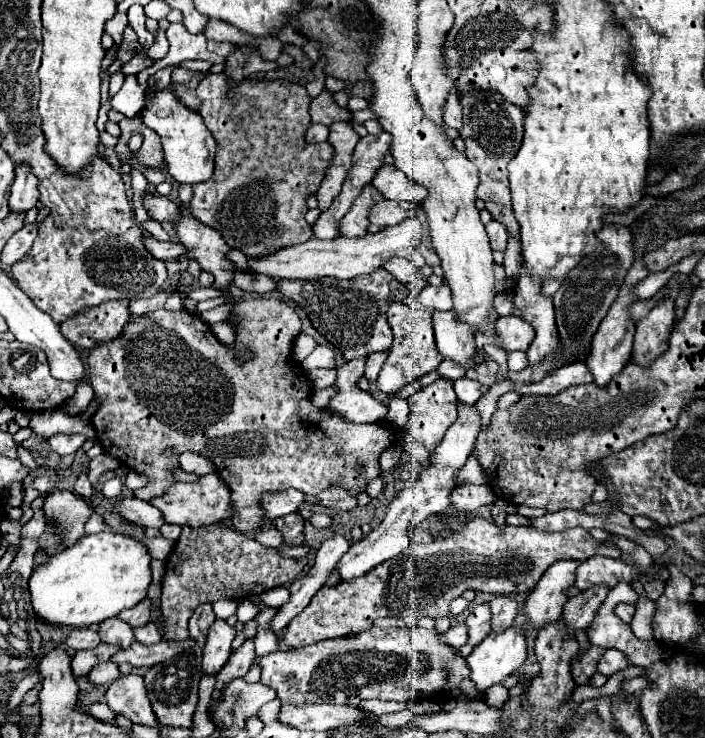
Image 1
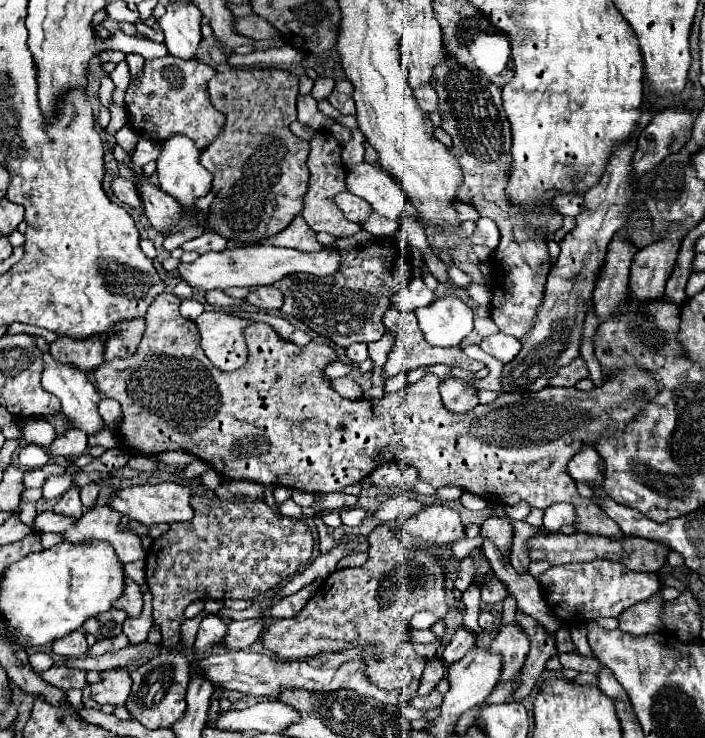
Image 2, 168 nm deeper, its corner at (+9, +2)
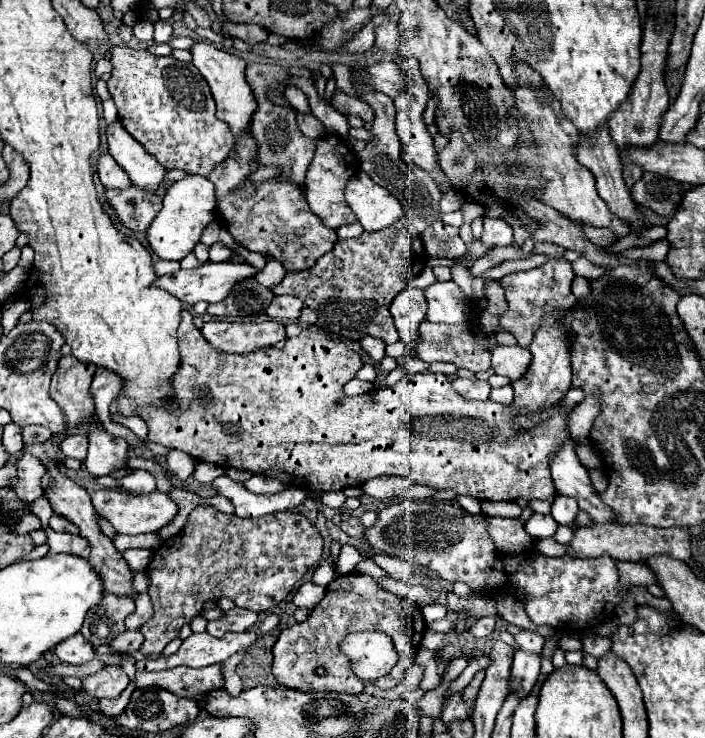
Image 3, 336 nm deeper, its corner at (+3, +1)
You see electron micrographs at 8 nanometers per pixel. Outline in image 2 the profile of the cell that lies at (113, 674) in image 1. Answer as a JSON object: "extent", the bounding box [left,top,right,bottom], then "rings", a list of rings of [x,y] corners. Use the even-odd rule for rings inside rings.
{"extent":[39,665,87,691],"rings":[[[53,665],[51,669],[39,673],[39,677],[41,677],[45,683],[49,683],[49,685],[53,685],[53,687],[59,687],[59,689],[63,689],[63,691],[73,689],[73,687],[83,689],[85,683],[87,683],[87,681],[85,681],[85,671],[69,669],[69,667],[65,667],[65,665]]]}

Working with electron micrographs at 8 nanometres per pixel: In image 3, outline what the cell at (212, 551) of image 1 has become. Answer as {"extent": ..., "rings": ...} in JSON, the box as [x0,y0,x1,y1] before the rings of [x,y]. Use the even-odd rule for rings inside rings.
{"extent":[141,504,323,654],"rings":[[[199,504],[187,518],[181,532],[165,540],[147,566],[149,596],[155,614],[141,626],[145,642],[143,654],[161,654],[179,636],[185,622],[193,620],[207,600],[233,600],[239,608],[253,612],[269,610],[279,604],[303,574],[315,566],[323,552],[323,538],[315,526],[299,512],[273,512],[259,518],[239,518]]]}

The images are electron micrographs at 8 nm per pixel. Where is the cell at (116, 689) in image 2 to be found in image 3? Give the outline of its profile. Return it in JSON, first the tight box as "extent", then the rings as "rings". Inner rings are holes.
{"extent":[83,666,129,698],"rings":[[[107,666],[103,672],[87,676],[83,680],[83,692],[89,698],[119,698],[127,688],[129,678],[121,666]]]}

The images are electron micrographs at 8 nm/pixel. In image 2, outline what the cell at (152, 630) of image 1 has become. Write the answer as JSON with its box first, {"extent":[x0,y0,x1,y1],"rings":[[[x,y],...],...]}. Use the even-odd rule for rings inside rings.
{"extent":[123,583,151,645],"rings":[[[145,583],[141,585],[141,591],[143,591],[143,601],[145,601],[143,613],[137,617],[127,617],[123,623],[123,633],[129,637],[129,641],[133,645],[143,643],[151,629],[151,591]]]}

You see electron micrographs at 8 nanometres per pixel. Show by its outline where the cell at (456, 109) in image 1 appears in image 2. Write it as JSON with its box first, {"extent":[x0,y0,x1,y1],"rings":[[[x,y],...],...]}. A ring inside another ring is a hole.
{"extent":[413,85,437,113],"rings":[[[431,85],[417,87],[417,91],[413,95],[415,95],[415,99],[417,99],[417,103],[419,103],[419,107],[423,111],[427,111],[427,113],[429,111],[437,111],[437,93],[433,91]]]}

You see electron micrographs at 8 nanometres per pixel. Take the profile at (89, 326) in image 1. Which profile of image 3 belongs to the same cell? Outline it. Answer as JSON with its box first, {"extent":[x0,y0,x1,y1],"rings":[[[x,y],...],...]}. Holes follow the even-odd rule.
{"extent":[51,356,95,428],"rings":[[[61,356],[51,380],[51,396],[63,408],[69,428],[85,422],[93,414],[91,380],[95,364],[81,364],[75,356]]]}

